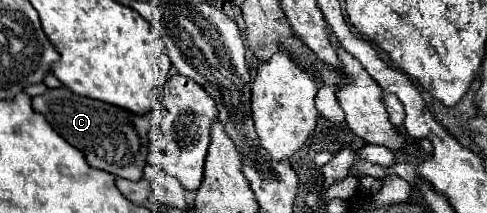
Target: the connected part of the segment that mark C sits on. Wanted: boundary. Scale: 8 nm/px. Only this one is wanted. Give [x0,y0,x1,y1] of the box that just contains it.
[33,87,153,181]

